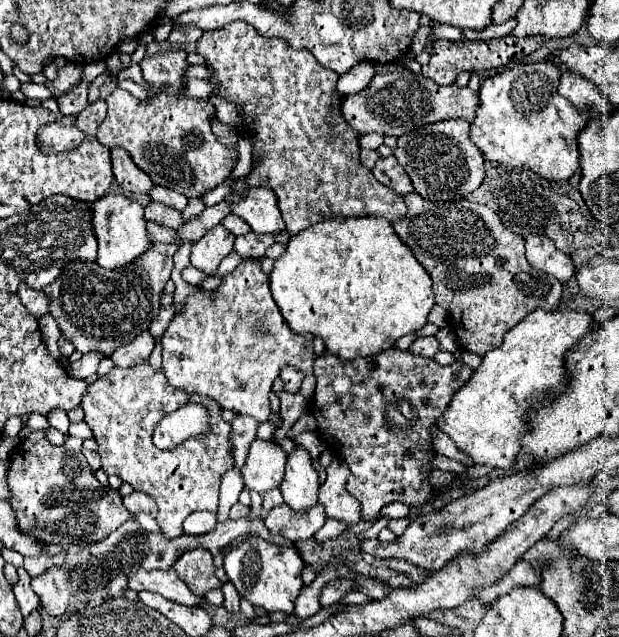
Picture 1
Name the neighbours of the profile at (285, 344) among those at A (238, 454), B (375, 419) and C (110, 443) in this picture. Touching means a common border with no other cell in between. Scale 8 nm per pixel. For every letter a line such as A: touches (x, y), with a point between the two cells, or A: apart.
A: touches (249, 416)
B: touches (313, 364)
C: touches (187, 392)

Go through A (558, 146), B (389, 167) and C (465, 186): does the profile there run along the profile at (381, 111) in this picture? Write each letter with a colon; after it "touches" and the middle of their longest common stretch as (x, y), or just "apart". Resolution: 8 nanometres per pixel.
A: touches (477, 107)
B: apart
C: touches (436, 122)

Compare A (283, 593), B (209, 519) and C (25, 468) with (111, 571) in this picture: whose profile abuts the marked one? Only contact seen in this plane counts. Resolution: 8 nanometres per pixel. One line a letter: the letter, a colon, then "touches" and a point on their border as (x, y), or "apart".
A: touches (271, 542)
B: touches (200, 534)
C: touches (109, 533)

